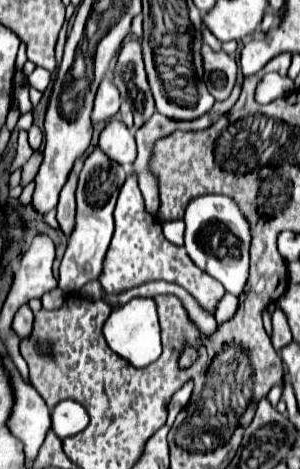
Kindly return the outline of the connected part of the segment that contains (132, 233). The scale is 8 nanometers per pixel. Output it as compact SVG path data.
M129 175L119 191L119 199L115 207L115 235L109 253L105 257L105 273L101 275L99 283L105 287L109 295L117 295L125 289L137 287L147 281L159 281L159 279L187 289L201 305L201 309L205 309L209 315L215 315L215 309L225 295L223 285L215 281L209 273L201 271L191 261L185 247L177 247L165 239L161 223L145 209L143 195L137 185L137 177Z

